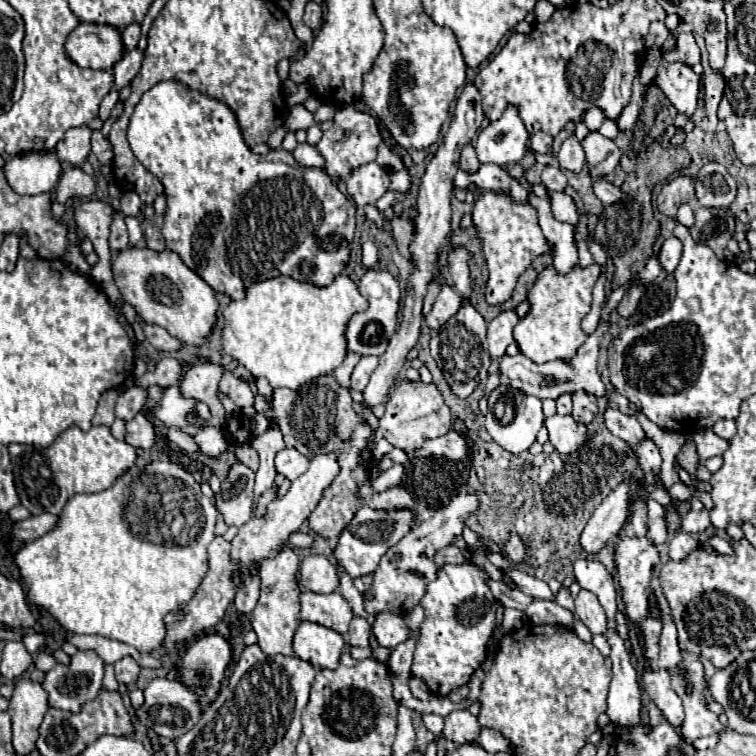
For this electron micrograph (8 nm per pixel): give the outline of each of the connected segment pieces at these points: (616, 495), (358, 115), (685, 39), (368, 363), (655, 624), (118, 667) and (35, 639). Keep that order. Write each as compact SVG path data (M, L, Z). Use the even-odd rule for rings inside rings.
M621 482L597 506L597 510L589 518L587 526L583 528L583 534L579 540L581 548L587 554L597 554L609 542L609 538L613 538L623 528L627 514L629 514L629 510L627 510L629 502L631 502L629 498L631 498L629 482Z
M349 104L349 106L337 108L335 118L333 118L333 126L323 132L323 138L317 144L317 148L327 162L325 172L333 180L337 180L337 178L349 178L355 168L359 168L365 162L375 160L377 148L379 148L381 142L383 142L383 138L381 138L379 126L377 126L377 118L367 114L367 112L357 110L353 104Z
M683 32L683 34L679 34L675 50L669 52L669 54L665 54L663 58L665 58L667 62L681 60L681 62L685 62L687 66L697 64L697 62L701 60L701 56L699 56L699 46L697 46L693 34L691 34L691 32Z
M365 356L365 358L361 358L359 364L355 366L353 374L351 374L351 388L357 390L357 392L361 392L367 386L367 382L369 382L369 378L371 378L371 374L373 374L375 368L377 368L377 356Z
M647 618L647 620L641 624L641 634L643 634L643 638L645 638L645 646L647 646L645 658L647 658L647 660L657 660L657 656L659 656L661 622L659 622L657 618Z
M125 656L115 664L115 678L123 684L137 682L137 674L139 674L139 664L131 656Z
M40 633L26 634L22 637L22 643L30 654L39 650L46 640L46 635Z

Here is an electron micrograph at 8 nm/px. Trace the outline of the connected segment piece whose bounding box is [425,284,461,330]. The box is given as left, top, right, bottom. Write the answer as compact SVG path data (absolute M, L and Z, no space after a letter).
M443 284L437 300L433 302L431 312L425 316L425 322L429 324L431 330L439 330L453 314L457 314L459 308L461 308L461 298L459 298L459 294L455 292L453 286Z

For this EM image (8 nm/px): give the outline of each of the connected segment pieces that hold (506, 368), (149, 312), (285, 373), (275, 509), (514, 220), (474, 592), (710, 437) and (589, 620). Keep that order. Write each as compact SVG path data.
M621 286L617 290L613 290L603 306L601 306L601 320L599 320L599 326L593 334L587 336L587 340L583 342L583 346L577 350L577 356L571 360L571 362L565 362L565 360L553 360L553 362L547 362L547 364L535 364L533 360L529 360L525 354L517 354L517 356L503 356L501 364L499 364L499 370L501 370L501 384L507 384L507 386L513 386L525 394L533 394L533 396L539 396L539 398L559 398L561 394L573 394L577 390L585 390L585 392L591 392L595 396L603 396L605 394L605 386L597 374L597 358L599 358L599 340L603 340L603 336L607 334L609 330L609 316L611 312L615 312L617 304L621 302L623 294L627 292L627 286Z
M137 246L127 248L113 256L113 274L115 274L115 282L117 282L117 288L123 296L123 300L129 302L147 324L163 326L169 334L173 334L175 338L179 338L181 342L185 342L189 346L203 346L207 342L207 338L211 336L211 330L215 326L215 320L217 320L219 302L217 302L211 286L207 282L203 282L193 270L189 270L175 252L171 252L171 250L155 252L155 250L137 248Z
M339 274L331 286L317 288L307 282L297 282L289 276L271 278L265 282L257 282L247 288L245 300L233 300L225 316L225 328L223 328L223 348L229 356L233 356L241 366L245 366L255 378L267 378L273 388L289 388L299 390L305 382L311 382L313 378L333 374L339 364L347 356L345 346L345 326L349 318L355 312L367 310L367 300L359 294L357 284L345 276Z
M315 454L311 460L311 466L305 474L301 474L301 478L295 478L291 482L289 492L283 498L275 498L269 506L267 506L267 514L263 518L251 518L249 522L245 522L239 528L239 534L235 536L233 544L233 558L239 562L239 576L243 576L249 568L249 564L253 562L261 562L263 558L271 558L277 554L277 550L281 548L281 544L299 530L299 526L303 524L305 518L309 518L309 514L315 510L315 506L319 504L325 488L329 488L329 484L335 480L335 476L339 474L339 462L337 462L337 454Z
M483 192L473 206L473 224L477 226L489 270L485 298L489 304L503 304L511 298L519 276L531 266L531 262L537 256L551 252L537 224L537 210L531 204L513 202L511 196L503 192Z
M475 564L441 566L437 580L427 586L421 600L425 620L421 624L421 636L415 648L411 674L421 678L431 694L443 698L451 690L469 682L471 674L479 668L487 652L487 640L495 628L497 600L485 584L487 574Z
M697 430L693 434L693 440L697 444L697 452L701 460L707 460L711 456L721 456L729 448L729 442L717 436L713 430Z
M581 590L575 598L575 614L591 630L591 634L603 634L607 630L607 618L597 596L589 590Z

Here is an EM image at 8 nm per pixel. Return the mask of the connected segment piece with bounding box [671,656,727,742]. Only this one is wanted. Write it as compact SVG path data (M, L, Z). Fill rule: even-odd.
M685 658L673 672L671 672L673 690L681 696L685 704L685 722L681 726L681 734L687 742L693 742L701 736L721 734L727 728L719 722L717 714L713 714L705 704L705 674L703 664L695 658Z

